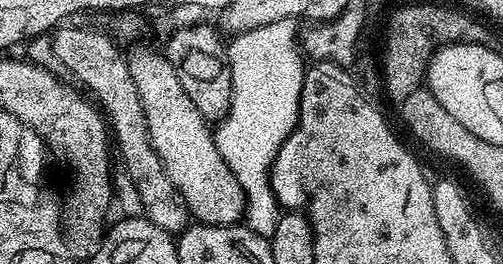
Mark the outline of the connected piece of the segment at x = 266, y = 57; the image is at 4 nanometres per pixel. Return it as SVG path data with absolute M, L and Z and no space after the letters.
M279 19L279 23L267 23L267 27L259 27L258 29L247 31L246 33L236 34L236 36L228 42L227 48L229 50L229 66L231 67L231 87L233 88L231 107L223 120L216 122L215 128L213 129L215 147L219 147L219 155L223 155L223 163L227 163L227 167L231 167L231 175L235 175L235 179L239 179L239 187L243 187L246 208L245 223L249 226L249 229L255 231L257 235L267 239L275 233L276 224L282 215L280 205L273 194L269 172L275 163L275 157L279 155L279 147L283 147L283 143L289 138L293 128L297 126L297 120L301 114L301 92L303 91L307 65L306 62L301 62L303 53L299 48L299 28L297 29L297 25L298 22L294 19Z

